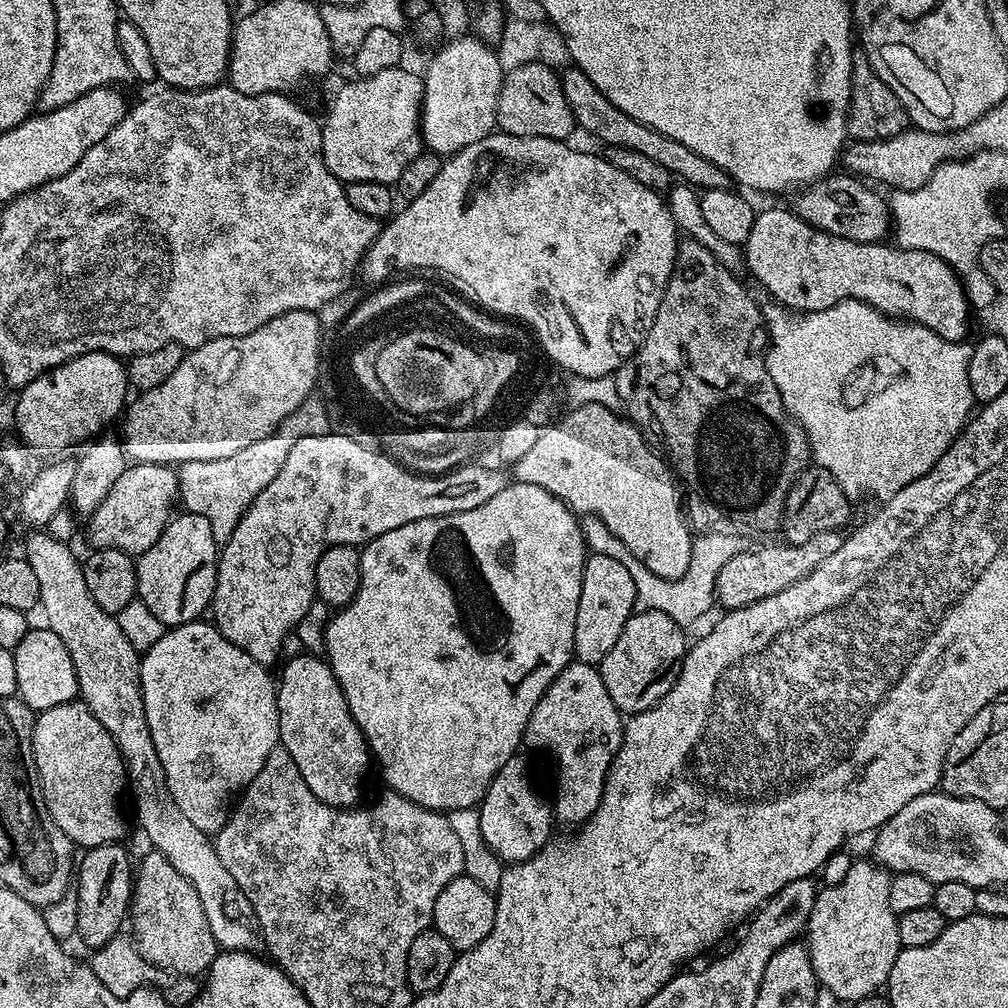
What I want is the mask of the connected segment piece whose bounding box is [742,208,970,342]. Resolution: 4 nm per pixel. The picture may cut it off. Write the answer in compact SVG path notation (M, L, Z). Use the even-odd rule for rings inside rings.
M768 208L765 212L757 211L750 238L742 246L742 260L748 263L753 278L772 295L769 297L775 303L783 304L785 309L807 314L821 312L843 300L861 300L886 316L921 324L947 340L960 342L967 337L964 335L968 332L970 305L964 284L956 275L956 270L934 254L898 248L888 242L854 242L806 223L795 211Z

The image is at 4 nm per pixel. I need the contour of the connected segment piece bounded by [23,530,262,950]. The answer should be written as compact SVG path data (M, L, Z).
M36 530L33 533L24 544L23 555L38 577L38 608L44 611L43 623L58 634L58 638L62 638L62 646L70 650L79 699L92 711L94 718L106 726L124 756L126 788L130 796L132 792L136 816L152 843L151 847L161 852L170 866L174 866L174 870L178 870L178 874L198 890L198 902L202 902L202 910L206 910L210 934L214 934L221 949L259 949L256 947L261 947L262 937L250 898L246 898L238 882L234 882L230 870L222 866L213 837L198 830L198 826L178 810L178 802L174 802L166 786L166 770L162 770L162 761L158 759L158 750L154 750L154 738L150 738L150 726L146 722L140 689L141 653L130 646L115 615L102 610L102 606L90 598L81 557L76 557L68 544L58 542L48 531Z

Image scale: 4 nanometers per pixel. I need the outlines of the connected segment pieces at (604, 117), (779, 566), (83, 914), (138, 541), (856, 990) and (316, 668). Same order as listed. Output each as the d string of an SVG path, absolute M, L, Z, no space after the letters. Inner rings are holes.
M568 66L565 72L559 73L562 94L566 96L566 102L576 119L577 129L582 133L589 132L596 140L601 140L601 145L626 146L626 150L638 150L645 158L666 166L666 170L672 172L677 181L692 185L697 190L706 188L727 188L730 177L721 168L714 166L712 162L706 162L700 154L694 154L687 146L682 146L675 138L666 138L666 134L658 134L650 126L630 118L630 114L622 114L614 102L607 100L601 92L582 74L582 70L575 66Z
M833 530L819 532L814 534L814 538L806 538L806 542L797 544L779 542L780 544L772 544L769 548L752 548L749 552L748 549L741 550L734 554L734 558L730 558L730 562L726 562L726 566L722 566L722 570L718 570L715 603L719 607L721 604L721 609L724 610L738 610L742 606L761 603L778 594L778 590L786 590L786 586L818 570L818 566L822 566L826 558L834 555L838 546L842 546L844 537L843 531Z
M123 843L103 844L87 849L78 860L78 875L74 887L78 894L78 920L75 935L78 940L95 950L106 946L116 936L130 916L134 891L134 860L128 857Z
M129 463L128 469L114 482L110 494L106 494L102 506L87 521L88 538L93 549L118 549L131 556L139 556L150 548L162 534L162 530L173 519L172 503L177 503L180 495L180 483L176 477L177 469L167 464Z
M856 858L850 866L850 874L846 874L842 882L821 887L816 893L816 901L806 925L806 947L817 981L842 1002L855 1002L863 996L879 993L887 985L894 958L898 958L901 946L896 925L898 918L890 910L891 881L892 876L887 868L880 867L868 858Z
M301 654L287 661L278 672L278 683L276 686L276 701L278 702L278 726L280 727L279 747L285 748L294 758L294 763L302 773L302 779L314 798L326 802L330 806L347 810L359 805L360 779L370 764L370 753L368 744L364 741L362 730L358 722L350 714L350 706L342 694L342 686L338 686L338 678L334 678L332 668L323 659L315 660L309 654Z

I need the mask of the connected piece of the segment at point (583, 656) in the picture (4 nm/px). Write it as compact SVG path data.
M591 553L585 559L582 570L582 594L578 598L578 618L574 622L572 651L575 659L599 666L602 658L610 654L610 646L618 642L618 634L622 634L622 626L626 626L635 608L636 591L630 570L618 558Z

